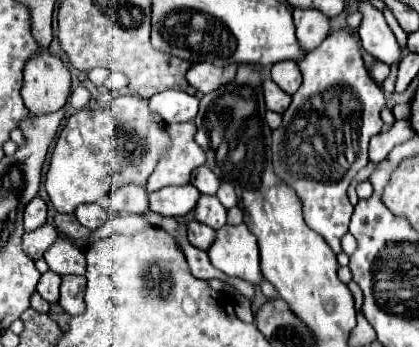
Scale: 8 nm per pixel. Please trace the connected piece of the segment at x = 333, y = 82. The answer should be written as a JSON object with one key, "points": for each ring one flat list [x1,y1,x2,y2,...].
{"points":[[330,32,316,50,300,58,298,68,304,82,292,96,282,126,272,132,274,172,300,196,306,224,340,254,340,240,348,232,352,216,346,188,356,172,368,164,368,140,384,126,380,110,386,100,382,88,372,82,364,68,360,46,352,32]]}

